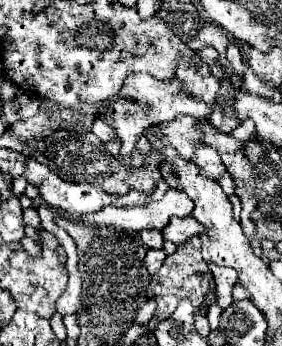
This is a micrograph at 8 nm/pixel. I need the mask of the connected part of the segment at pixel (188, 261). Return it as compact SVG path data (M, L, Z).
M193 237L185 243L181 243L173 255L167 255L167 259L163 261L159 273L155 273L151 277L149 297L153 295L157 299L157 311L155 311L151 321L159 323L159 321L167 319L175 311L177 301L185 299L185 297L191 299L195 309L199 309L199 305L203 305L203 301L205 301L205 293L209 291L209 285L211 285L211 273L209 273L207 263L201 257L201 239Z

